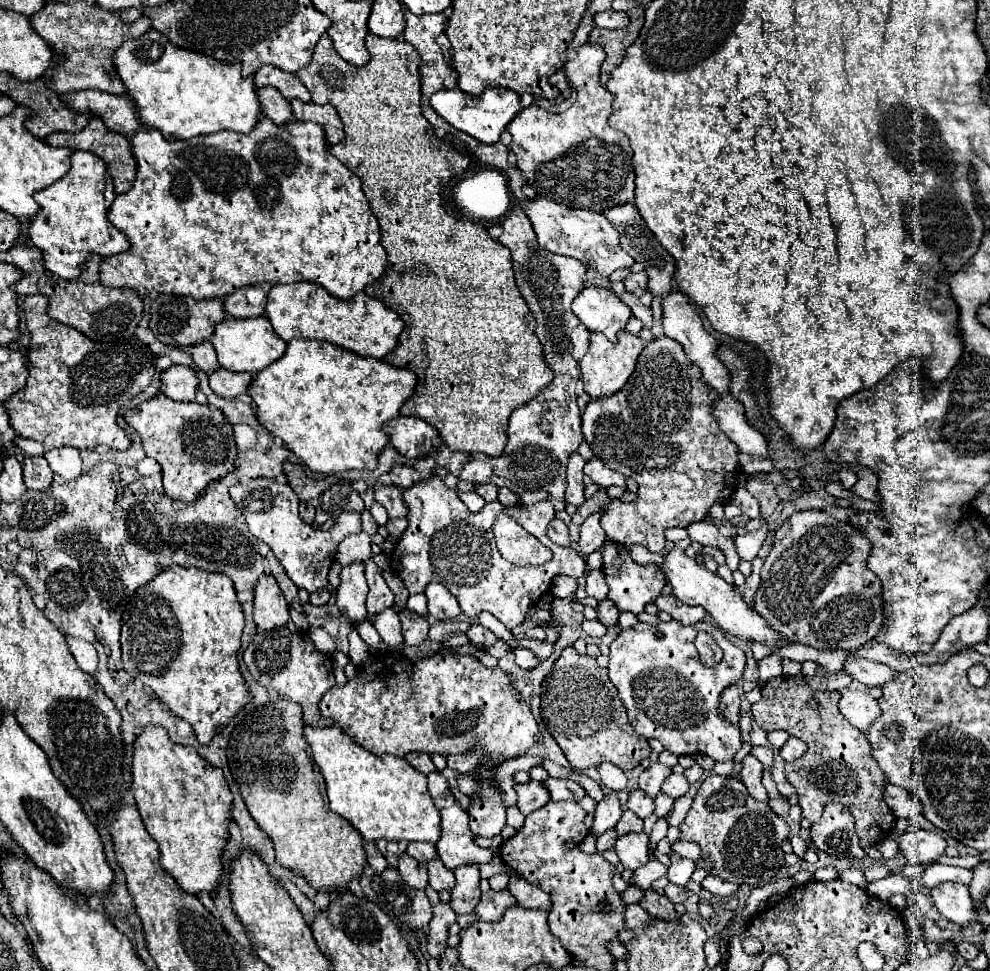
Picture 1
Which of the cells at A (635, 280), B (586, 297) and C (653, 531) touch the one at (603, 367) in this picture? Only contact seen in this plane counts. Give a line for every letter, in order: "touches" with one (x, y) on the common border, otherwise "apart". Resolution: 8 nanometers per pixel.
A: apart
B: touches (607, 337)
C: touches (627, 380)

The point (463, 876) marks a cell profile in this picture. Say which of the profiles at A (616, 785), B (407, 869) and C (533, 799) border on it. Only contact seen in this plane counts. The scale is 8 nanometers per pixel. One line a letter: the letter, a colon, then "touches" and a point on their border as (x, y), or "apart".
A: apart
B: apart
C: apart

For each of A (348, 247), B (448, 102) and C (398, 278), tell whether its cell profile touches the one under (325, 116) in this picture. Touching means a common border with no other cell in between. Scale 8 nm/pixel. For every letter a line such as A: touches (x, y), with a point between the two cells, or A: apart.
A: touches (320, 126)
B: apart
C: touches (339, 117)

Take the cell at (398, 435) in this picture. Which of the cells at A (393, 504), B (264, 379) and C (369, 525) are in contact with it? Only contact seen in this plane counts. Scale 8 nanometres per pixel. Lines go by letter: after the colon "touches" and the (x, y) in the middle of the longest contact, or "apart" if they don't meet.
A: apart
B: touches (384, 427)
C: apart

